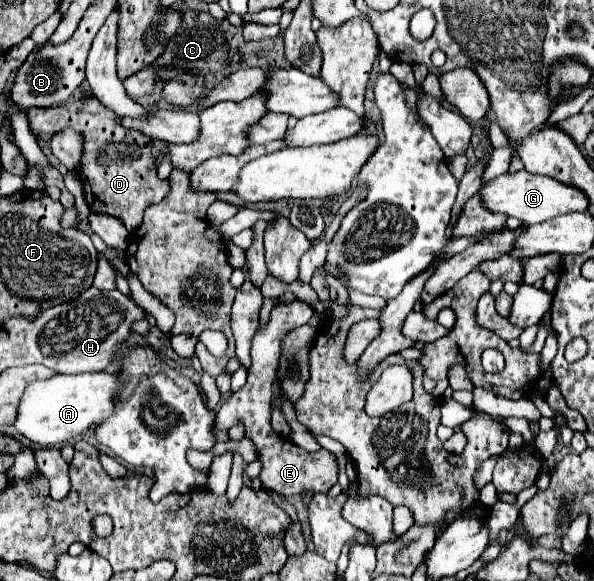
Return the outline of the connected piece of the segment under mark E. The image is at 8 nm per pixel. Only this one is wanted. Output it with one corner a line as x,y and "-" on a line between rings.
295,301
289,305
277,305
271,311
269,323
265,327
259,327
253,345
251,345
251,367
247,375
247,383
231,393
231,397
219,407
217,419
215,419
215,430
229,430
233,425
243,425
245,427
245,437
253,441
257,447
257,459
261,463
261,487
269,493
281,495
281,497
291,497
291,495
303,495
303,493
327,493
339,477
339,465
335,457
327,449
319,449
315,453
309,453
289,439
277,435
271,429
271,401
273,401
273,381
277,379
277,365
279,365
279,355
281,355
281,341
287,337
293,329
305,325
315,313
315,307
305,303
305,301

